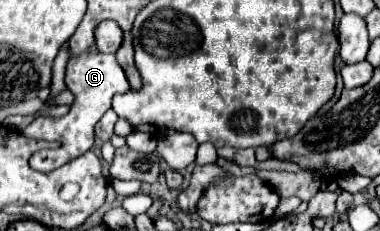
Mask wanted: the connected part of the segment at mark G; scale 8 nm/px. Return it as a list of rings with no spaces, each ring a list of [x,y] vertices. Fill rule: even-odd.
[[[88,49],[88,53],[80,53],[80,57],[70,57],[66,65],[66,87],[74,91],[74,103],[70,111],[60,119],[38,117],[28,127],[22,129],[24,135],[42,141],[58,141],[60,147],[52,151],[38,151],[30,157],[30,165],[36,171],[48,173],[58,169],[60,165],[80,157],[94,145],[94,125],[100,121],[104,111],[110,109],[110,101],[116,93],[126,93],[130,89],[122,67],[118,65],[114,55],[104,55],[96,49]],[[48,125],[48,127],[46,127]]]

